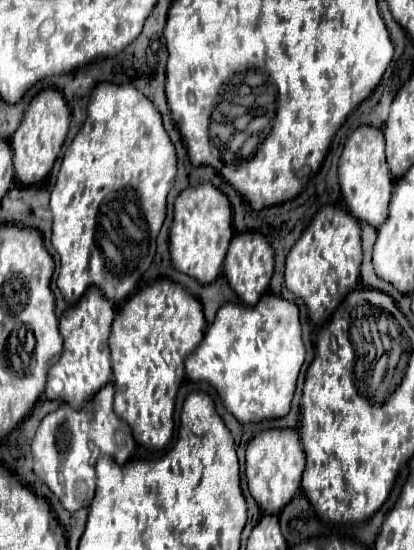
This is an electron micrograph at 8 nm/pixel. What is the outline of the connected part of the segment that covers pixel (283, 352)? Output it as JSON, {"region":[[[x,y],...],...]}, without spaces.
{"region":[[[266,293],[254,307],[226,303],[218,309],[196,353],[186,357],[186,377],[210,383],[242,425],[280,419],[290,411],[304,353],[296,303]]]}

